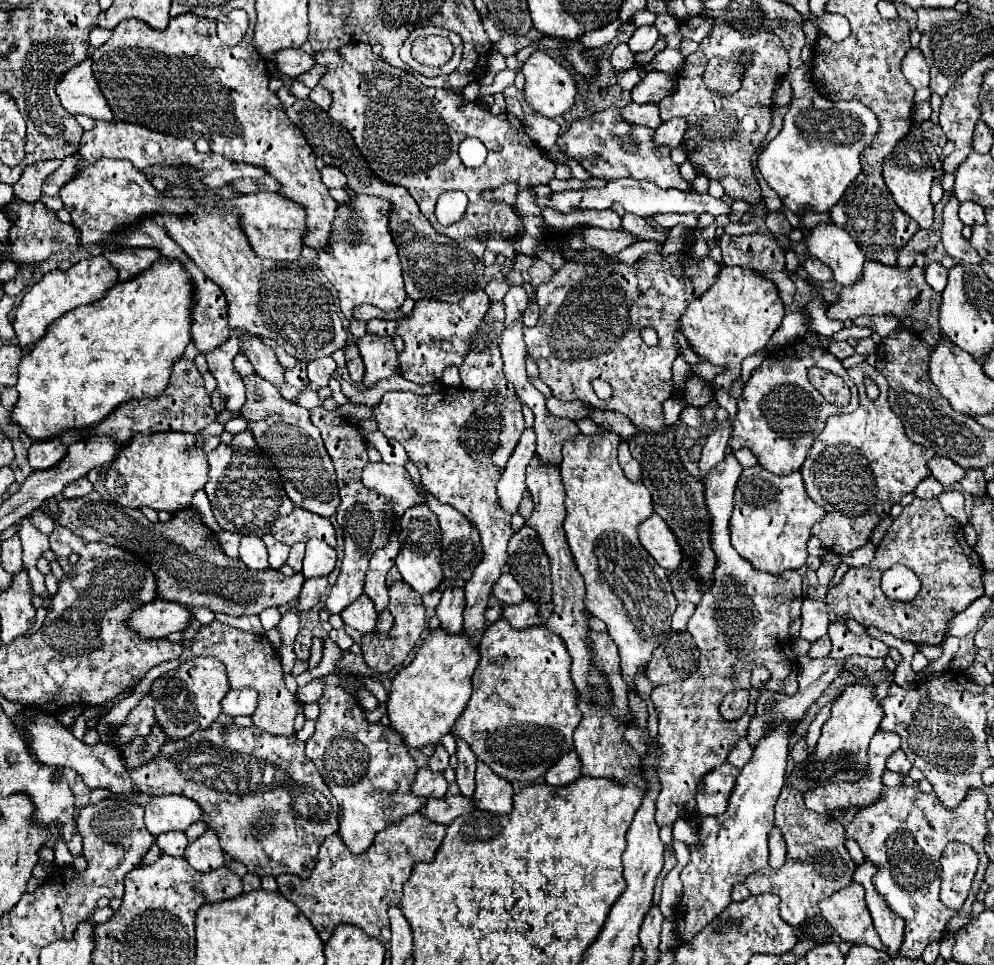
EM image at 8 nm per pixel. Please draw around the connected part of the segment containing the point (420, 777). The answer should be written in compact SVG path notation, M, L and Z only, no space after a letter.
M419 768L415 774L415 782L411 786L411 792L415 796L433 796L433 798L443 798L447 792L447 782L441 772L433 772L429 768Z

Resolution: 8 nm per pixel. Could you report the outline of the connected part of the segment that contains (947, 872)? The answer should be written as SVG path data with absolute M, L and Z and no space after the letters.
M949 842L941 856L941 902L953 910L963 906L978 867L978 856L971 846Z

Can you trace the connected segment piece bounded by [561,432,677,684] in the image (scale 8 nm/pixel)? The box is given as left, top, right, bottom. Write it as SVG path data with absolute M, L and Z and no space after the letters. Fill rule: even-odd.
M599 432L593 436L577 434L575 438L563 444L563 462L561 462L561 480L565 486L565 534L569 548L573 552L577 570L585 578L585 608L595 618L607 624L607 632L613 642L619 646L623 678L633 684L633 676L639 668L645 670L647 660L651 660L653 650L661 644L661 640L671 632L671 616L677 608L677 598L673 596L671 582L667 572L645 552L637 538L637 526L653 514L651 494L639 482L629 480L619 462L617 462L617 446L621 438L613 432Z

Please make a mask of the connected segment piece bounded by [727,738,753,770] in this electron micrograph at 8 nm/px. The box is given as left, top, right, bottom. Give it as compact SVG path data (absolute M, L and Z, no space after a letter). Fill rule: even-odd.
M743 738L743 740L739 740L739 744L731 750L731 754L729 754L729 762L735 766L735 768L743 768L749 760L751 760L751 756L753 756L753 748L751 748L751 744Z

